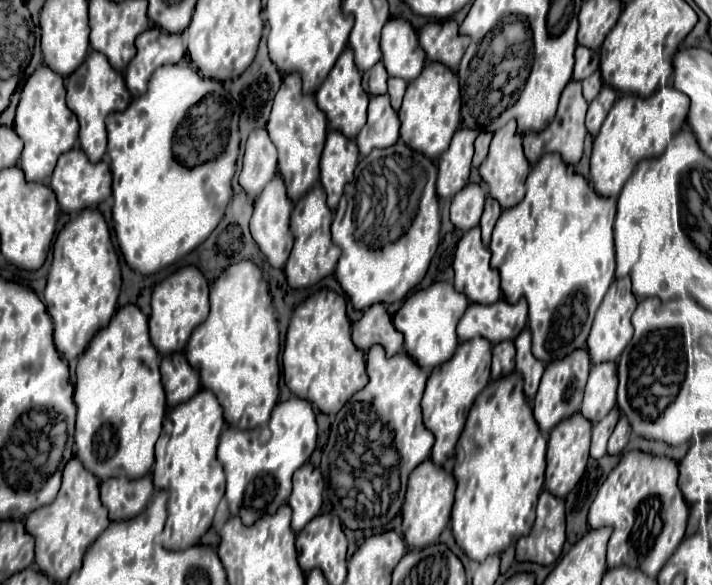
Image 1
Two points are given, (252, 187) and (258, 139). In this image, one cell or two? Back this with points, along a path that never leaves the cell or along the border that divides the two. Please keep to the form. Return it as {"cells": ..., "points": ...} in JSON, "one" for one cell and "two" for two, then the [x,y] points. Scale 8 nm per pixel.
{"cells":"one","points":[[252,163]]}

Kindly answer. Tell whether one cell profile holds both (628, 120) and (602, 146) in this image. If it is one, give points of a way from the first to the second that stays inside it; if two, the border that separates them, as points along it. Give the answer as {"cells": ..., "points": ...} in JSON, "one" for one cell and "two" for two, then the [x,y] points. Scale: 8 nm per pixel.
{"cells":"one","points":[[613,142],[604,149]]}

